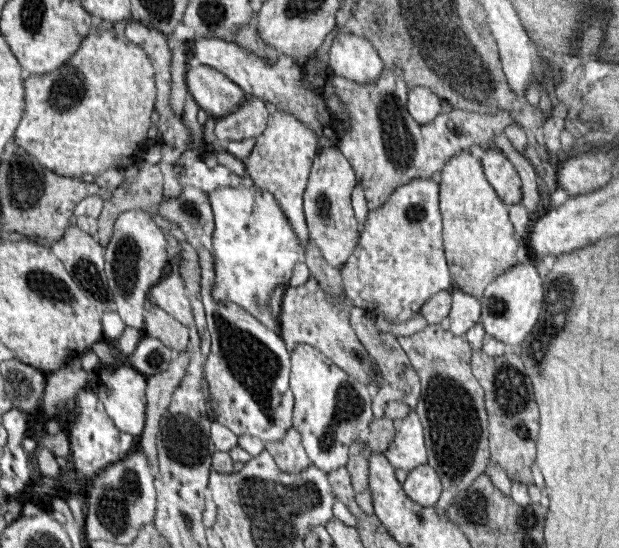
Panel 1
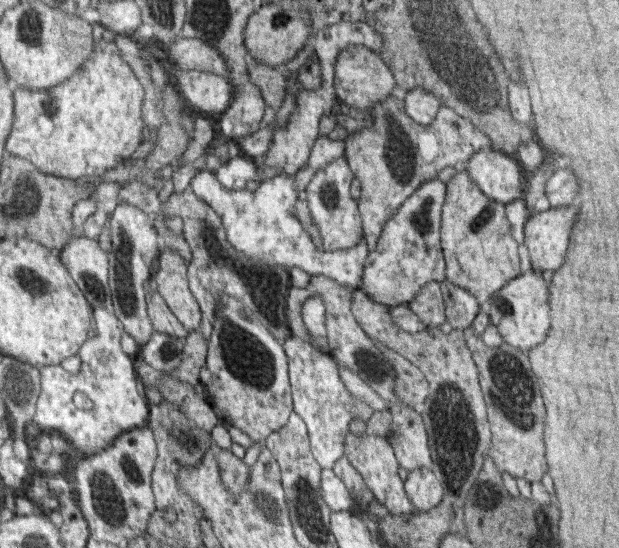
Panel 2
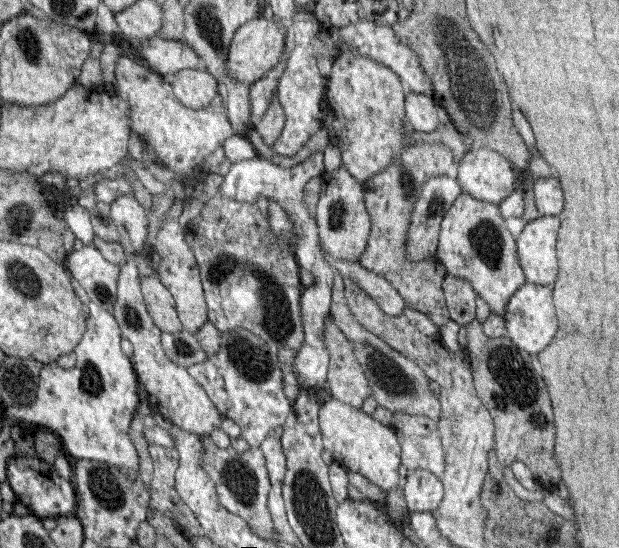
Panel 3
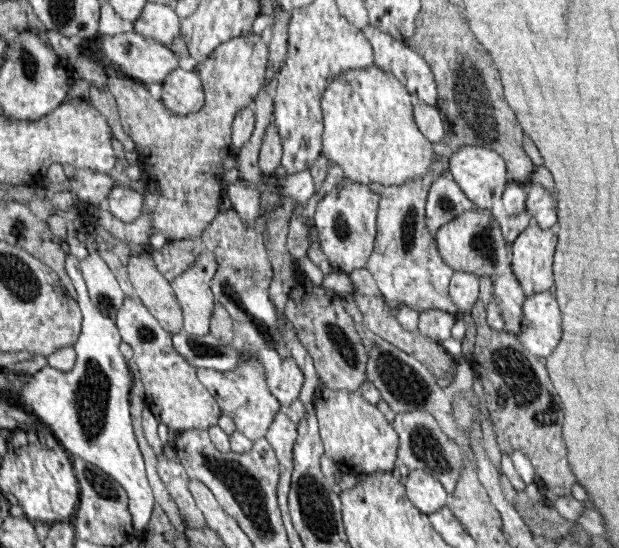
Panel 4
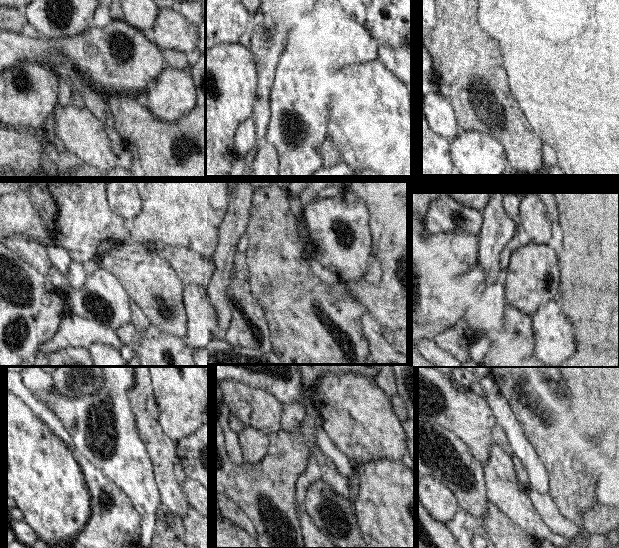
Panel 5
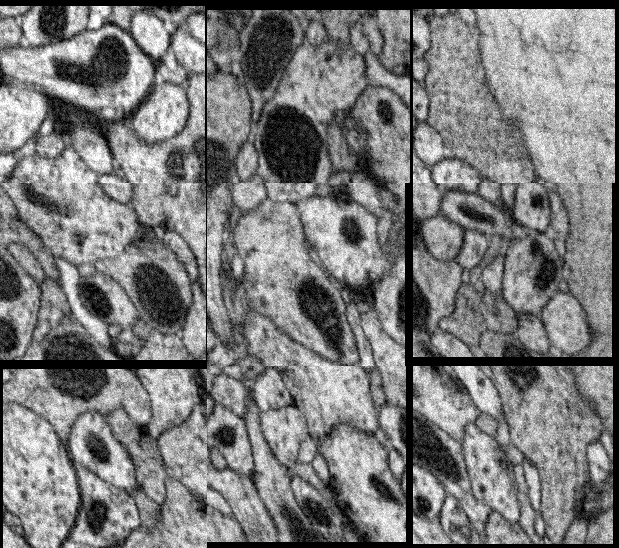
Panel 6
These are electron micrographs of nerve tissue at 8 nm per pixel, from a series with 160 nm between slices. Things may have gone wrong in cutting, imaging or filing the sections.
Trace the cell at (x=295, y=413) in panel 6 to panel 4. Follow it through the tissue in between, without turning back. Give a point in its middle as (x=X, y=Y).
(x=247, y=485)

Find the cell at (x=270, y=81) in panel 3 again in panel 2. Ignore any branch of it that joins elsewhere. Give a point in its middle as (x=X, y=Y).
(x=243, y=119)

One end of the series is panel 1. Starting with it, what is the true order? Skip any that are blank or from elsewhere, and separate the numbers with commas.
1, 2, 3, 4, 5, 6

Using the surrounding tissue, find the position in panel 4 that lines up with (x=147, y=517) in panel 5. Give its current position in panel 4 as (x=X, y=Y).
(x=137, y=511)

